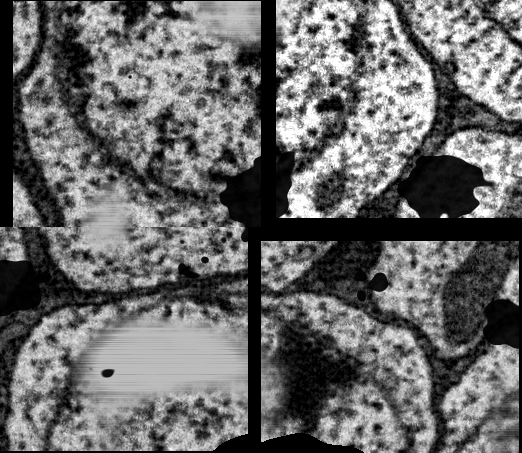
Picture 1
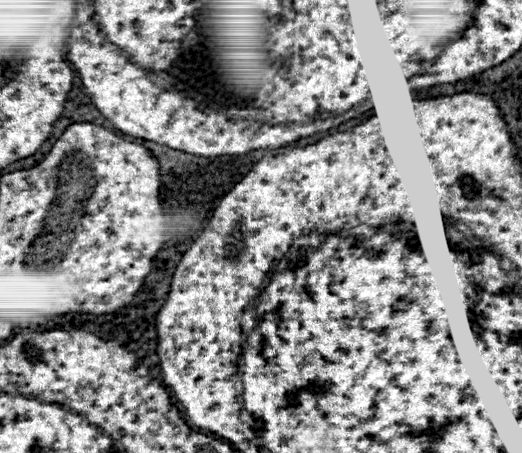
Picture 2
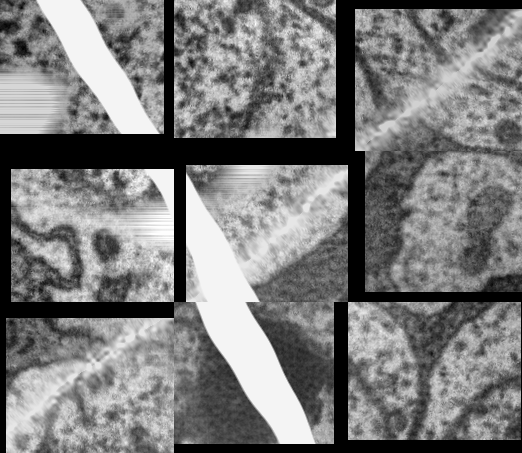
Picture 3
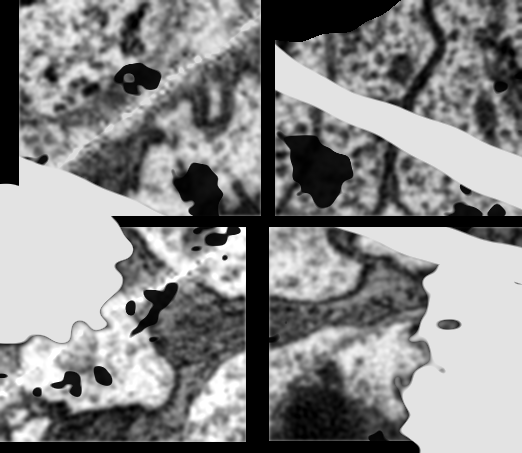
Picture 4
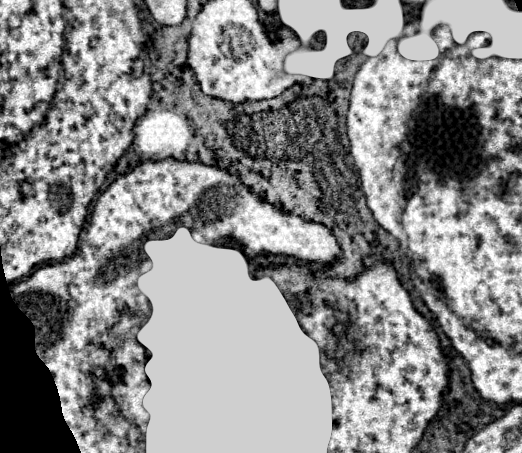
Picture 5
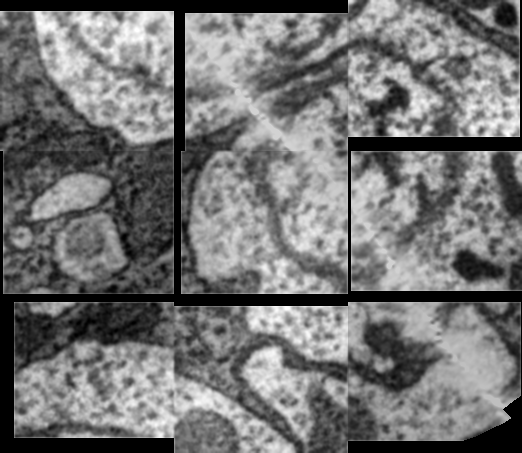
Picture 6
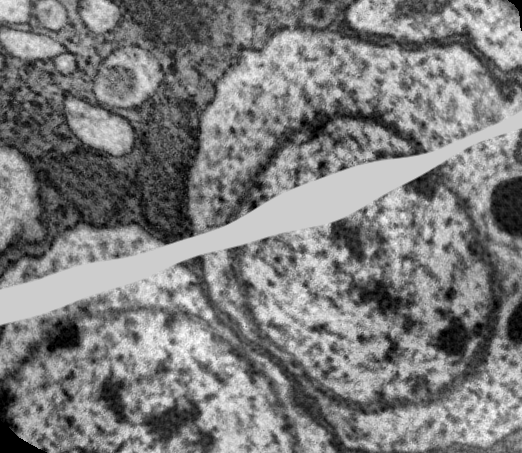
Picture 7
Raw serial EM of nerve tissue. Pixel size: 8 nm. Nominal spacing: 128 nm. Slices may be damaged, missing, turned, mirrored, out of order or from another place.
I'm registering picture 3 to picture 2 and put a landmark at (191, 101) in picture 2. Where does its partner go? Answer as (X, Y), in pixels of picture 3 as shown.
(307, 335)

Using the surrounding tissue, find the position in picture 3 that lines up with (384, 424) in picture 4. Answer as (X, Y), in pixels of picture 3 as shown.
(184, 421)

